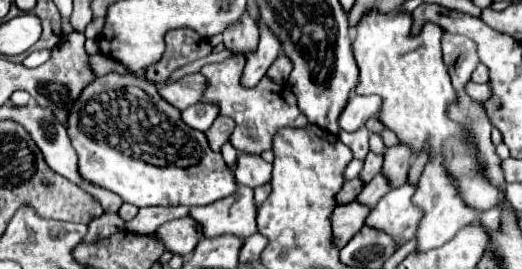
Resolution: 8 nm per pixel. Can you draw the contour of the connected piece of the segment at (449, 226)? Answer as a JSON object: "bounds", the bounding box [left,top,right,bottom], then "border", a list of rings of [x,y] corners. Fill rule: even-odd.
{"bounds":[413,156,499,252],"border":[[[435,156],[429,164],[425,164],[425,170],[419,178],[417,184],[417,192],[413,194],[413,204],[421,206],[423,210],[423,218],[421,218],[421,226],[417,228],[417,250],[425,252],[437,246],[443,246],[449,238],[453,238],[463,226],[467,226],[467,222],[485,222],[485,226],[489,228],[497,228],[499,226],[499,210],[489,210],[489,212],[475,212],[469,210],[463,200],[459,198],[459,192],[455,188],[453,178],[447,174],[445,166],[441,164],[441,156]]]}

